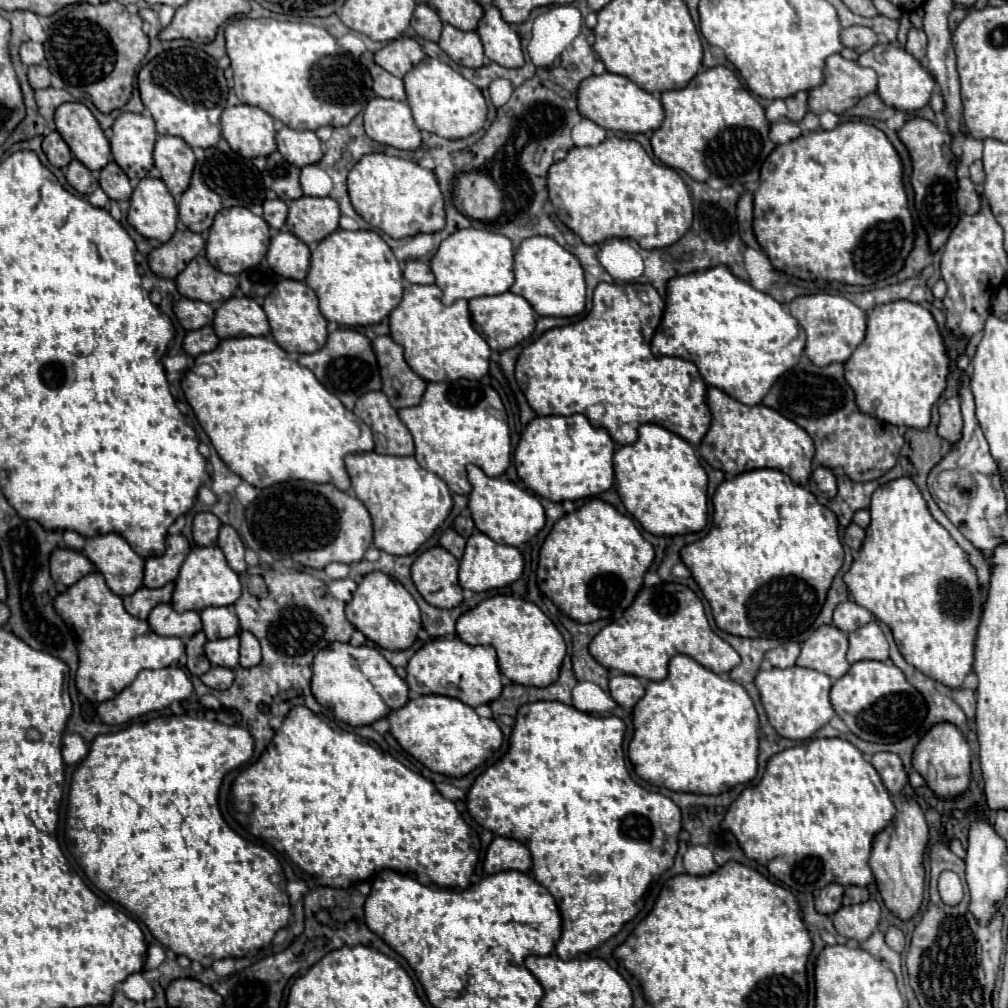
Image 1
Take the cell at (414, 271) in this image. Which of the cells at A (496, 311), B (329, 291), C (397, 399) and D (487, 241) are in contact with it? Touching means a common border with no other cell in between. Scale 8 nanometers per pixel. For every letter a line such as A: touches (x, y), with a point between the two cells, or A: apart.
A: apart
B: touches (402, 272)
C: apart
D: touches (432, 272)

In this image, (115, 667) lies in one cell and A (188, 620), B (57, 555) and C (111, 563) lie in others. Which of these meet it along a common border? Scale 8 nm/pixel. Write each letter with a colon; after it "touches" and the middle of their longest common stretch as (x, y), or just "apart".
A: touches (163, 635)
B: touches (78, 580)
C: touches (107, 585)

